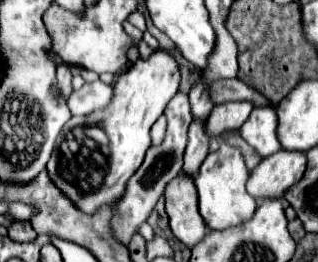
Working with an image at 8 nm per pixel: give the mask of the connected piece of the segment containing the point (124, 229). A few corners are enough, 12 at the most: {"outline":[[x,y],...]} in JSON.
{"outline":[[189,99],[167,109],[167,135],[149,147],[111,219],[123,245],[183,167]]}

